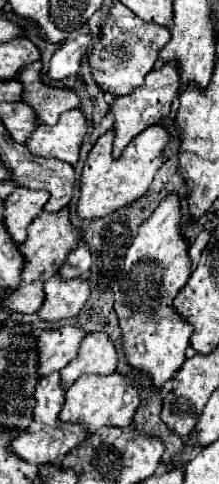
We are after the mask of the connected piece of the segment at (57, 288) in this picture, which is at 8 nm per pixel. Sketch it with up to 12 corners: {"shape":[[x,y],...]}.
{"shape":[[84,279],[44,283],[38,317],[46,323],[76,317],[88,295]]}

